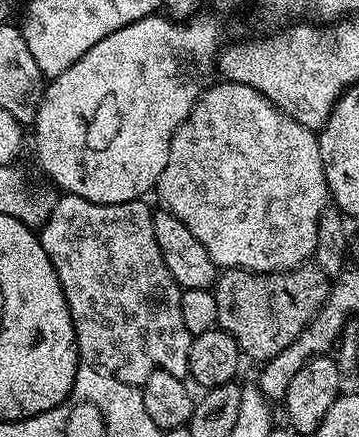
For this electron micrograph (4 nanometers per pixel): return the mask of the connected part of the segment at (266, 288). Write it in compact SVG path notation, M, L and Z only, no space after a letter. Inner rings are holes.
M316 264L280 270L278 274L222 269L212 287L215 304L219 308L217 326L233 337L246 359L274 358L286 350L317 316L329 298L330 285L331 279Z

